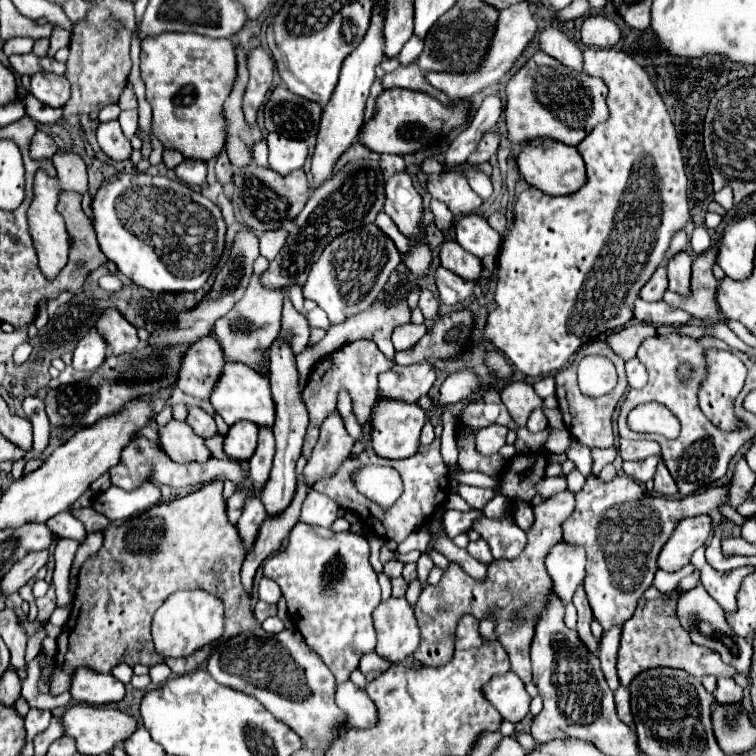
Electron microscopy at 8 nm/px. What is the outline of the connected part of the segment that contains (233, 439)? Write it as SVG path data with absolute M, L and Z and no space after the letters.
M236 422L228 436L224 438L224 452L228 458L238 460L238 462L248 462L250 456L256 450L256 440L258 440L258 426L250 422Z

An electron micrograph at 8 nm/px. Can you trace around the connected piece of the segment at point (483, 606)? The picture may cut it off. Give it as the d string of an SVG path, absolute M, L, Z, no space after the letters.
M564 490L540 506L534 506L534 526L528 530L528 544L524 552L514 560L494 560L488 566L486 582L478 582L468 576L456 562L450 562L442 580L436 586L426 586L416 602L416 618L422 632L420 646L414 652L414 660L426 666L444 666L454 654L456 624L464 614L472 614L478 620L492 616L498 620L498 640L510 656L510 670L520 676L522 682L532 680L530 670L530 642L534 638L536 618L542 612L546 594L552 592L552 580L544 568L546 552L562 540L562 522L574 510L574 494Z

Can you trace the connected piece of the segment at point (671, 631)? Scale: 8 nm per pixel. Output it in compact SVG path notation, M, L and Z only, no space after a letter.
M654 586L648 588L646 594L640 598L634 616L622 628L618 664L616 664L622 686L628 688L634 676L638 676L638 672L644 672L650 668L666 668L666 666L680 668L696 678L702 678L708 674L716 678L720 676L732 678L736 674L736 670L718 670L718 654L690 640L690 636L686 634L686 630L680 626L676 618L676 600L678 600L676 592L662 594Z

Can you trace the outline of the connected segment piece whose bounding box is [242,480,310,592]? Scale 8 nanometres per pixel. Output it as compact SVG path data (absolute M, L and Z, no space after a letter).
M298 480L298 486L296 486L296 496L294 500L290 502L290 506L276 514L276 516L268 516L262 526L260 526L260 534L258 534L258 540L252 548L252 552L246 556L244 564L242 564L242 584L244 588L250 592L252 590L252 580L254 580L254 574L258 570L258 566L272 554L276 552L276 548L280 548L282 540L288 536L288 532L292 530L292 526L298 522L298 512L300 512L300 506L302 506L302 500L306 498L310 486L304 482L304 480Z

